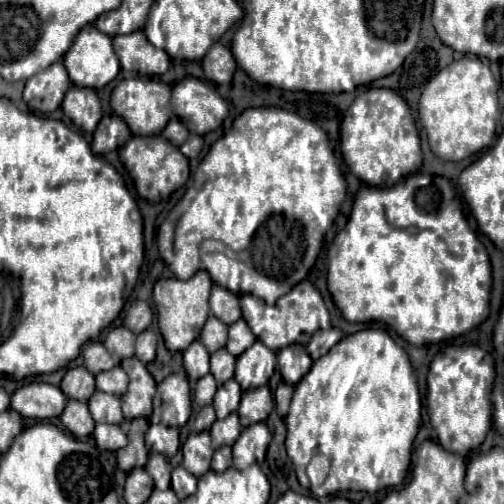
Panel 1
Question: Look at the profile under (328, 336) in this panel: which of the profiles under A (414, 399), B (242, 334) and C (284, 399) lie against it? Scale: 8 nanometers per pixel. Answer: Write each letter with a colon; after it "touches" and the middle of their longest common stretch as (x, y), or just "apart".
A: touches (328, 350)
B: apart
C: apart

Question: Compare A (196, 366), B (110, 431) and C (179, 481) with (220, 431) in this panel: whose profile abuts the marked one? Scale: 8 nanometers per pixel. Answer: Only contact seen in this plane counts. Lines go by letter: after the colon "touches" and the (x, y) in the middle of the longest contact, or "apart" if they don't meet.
A: apart
B: apart
C: apart

